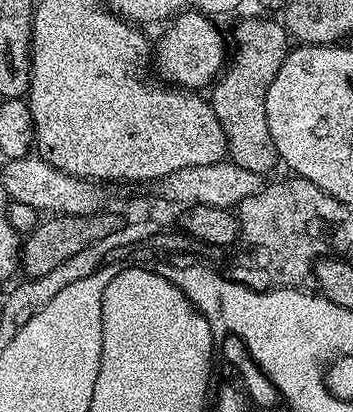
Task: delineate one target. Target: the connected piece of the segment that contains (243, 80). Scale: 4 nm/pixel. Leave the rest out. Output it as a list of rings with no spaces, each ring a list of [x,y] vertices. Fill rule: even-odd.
[[[244,19],[236,27],[232,39],[236,48],[231,48],[230,58],[222,74],[211,84],[210,102],[228,142],[227,158],[238,166],[248,169],[250,173],[267,176],[272,166],[277,166],[278,156],[274,149],[274,137],[270,137],[270,129],[266,125],[266,93],[270,89],[270,81],[282,69],[282,61],[290,50],[288,28],[283,22],[272,19]]]

